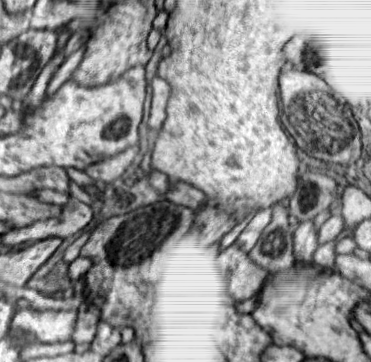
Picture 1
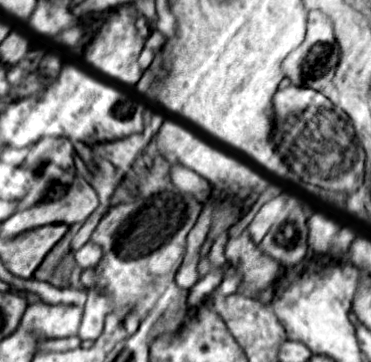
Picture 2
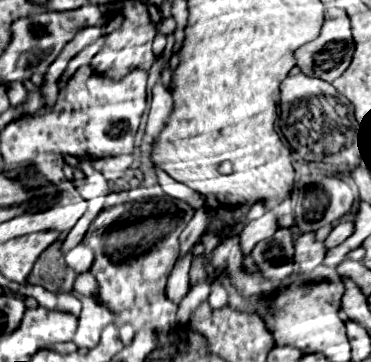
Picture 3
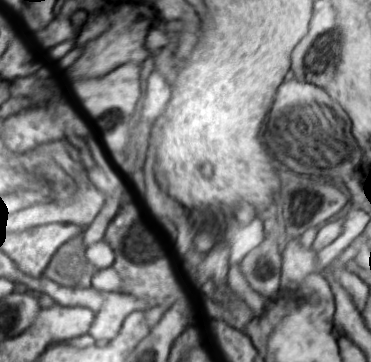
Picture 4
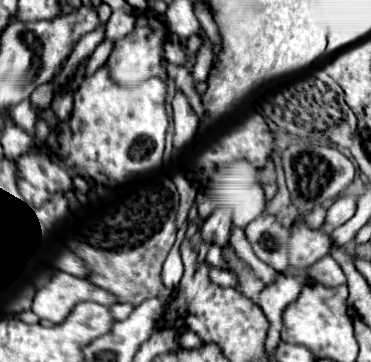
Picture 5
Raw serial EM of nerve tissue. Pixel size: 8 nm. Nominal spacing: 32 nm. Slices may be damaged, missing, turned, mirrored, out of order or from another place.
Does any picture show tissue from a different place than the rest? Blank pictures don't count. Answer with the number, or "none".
none

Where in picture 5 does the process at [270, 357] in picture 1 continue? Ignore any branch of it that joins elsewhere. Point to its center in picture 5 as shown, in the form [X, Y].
[291, 357]

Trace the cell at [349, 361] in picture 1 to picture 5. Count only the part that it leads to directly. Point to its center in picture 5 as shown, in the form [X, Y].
[321, 322]

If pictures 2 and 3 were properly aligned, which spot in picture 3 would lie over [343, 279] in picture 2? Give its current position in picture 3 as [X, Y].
[331, 289]

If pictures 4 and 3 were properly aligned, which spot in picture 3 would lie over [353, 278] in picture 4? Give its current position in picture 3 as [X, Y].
[364, 270]

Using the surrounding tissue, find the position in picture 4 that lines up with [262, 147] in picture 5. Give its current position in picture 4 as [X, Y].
[263, 184]

